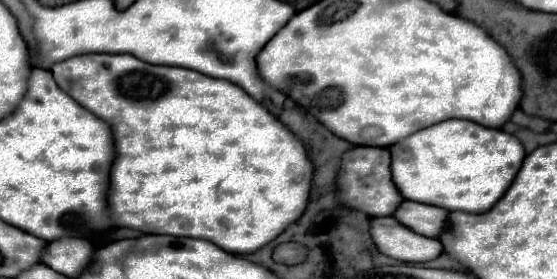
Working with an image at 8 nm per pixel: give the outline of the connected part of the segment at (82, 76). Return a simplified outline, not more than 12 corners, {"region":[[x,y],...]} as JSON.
{"region":[[134,55],[52,75],[110,123],[114,223],[248,255],[314,165],[238,85]]}

